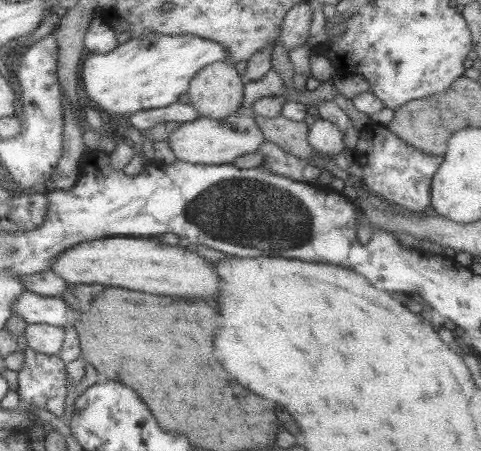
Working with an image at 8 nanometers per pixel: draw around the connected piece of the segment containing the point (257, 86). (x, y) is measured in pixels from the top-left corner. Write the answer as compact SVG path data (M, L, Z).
M269 70L261 79L244 83L243 102L238 111L239 114L251 114L251 105L262 97L273 97L283 94L288 80L277 76L273 70Z

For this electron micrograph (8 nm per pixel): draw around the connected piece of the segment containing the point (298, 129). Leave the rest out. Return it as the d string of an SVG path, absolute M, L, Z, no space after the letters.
M252 115L255 124L263 133L264 140L276 144L285 152L309 160L311 155L322 158L329 158L326 154L318 154L309 146L307 142L308 128L307 124L301 122L293 122L283 115L267 118L259 115Z

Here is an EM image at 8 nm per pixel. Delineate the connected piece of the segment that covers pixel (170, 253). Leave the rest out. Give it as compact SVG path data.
M131 237L99 238L83 240L62 252L50 266L50 269L63 277L71 285L102 284L104 286L121 286L129 290L141 290L149 294L167 294L167 296L187 296L187 298L216 298L218 293L218 278L210 263L199 257L193 251L187 251L182 244L165 246L153 240Z

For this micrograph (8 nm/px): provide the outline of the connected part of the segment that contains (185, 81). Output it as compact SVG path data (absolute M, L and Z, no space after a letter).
M147 33L128 39L107 54L90 53L83 60L81 82L87 99L105 118L109 115L130 116L176 102L188 89L191 78L211 62L227 62L223 47L211 40L193 35Z

